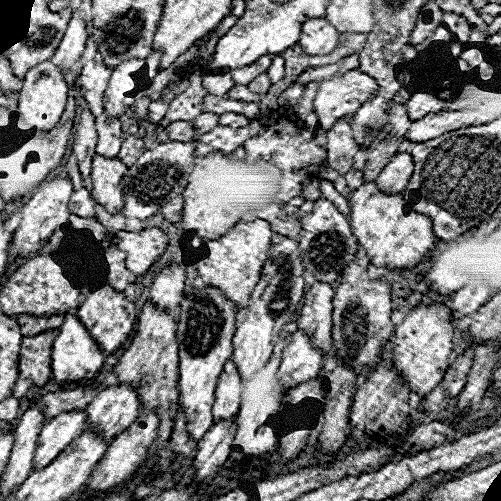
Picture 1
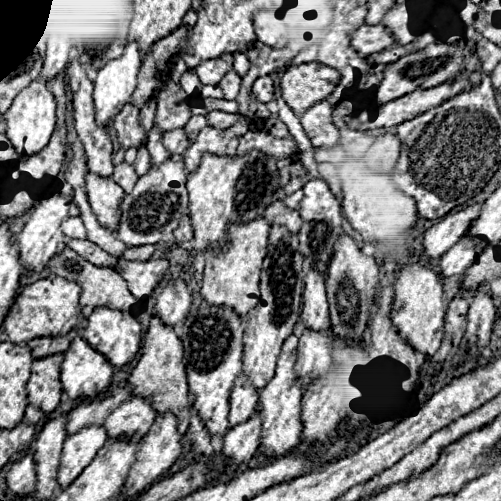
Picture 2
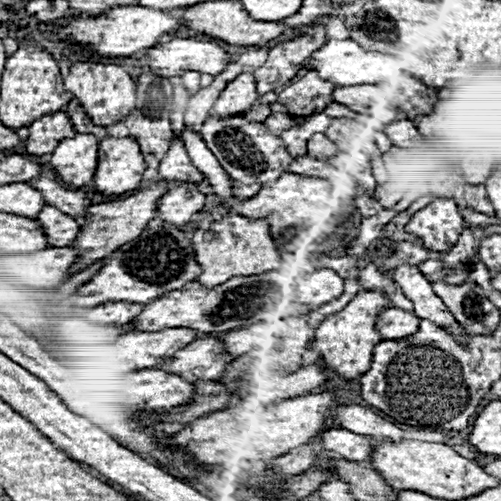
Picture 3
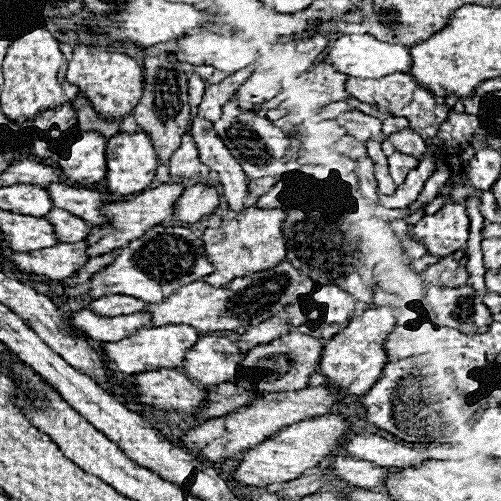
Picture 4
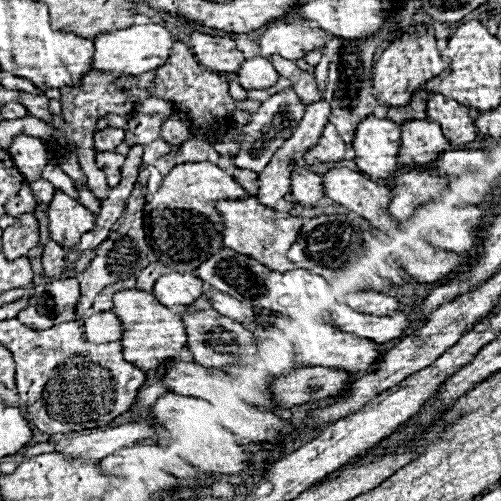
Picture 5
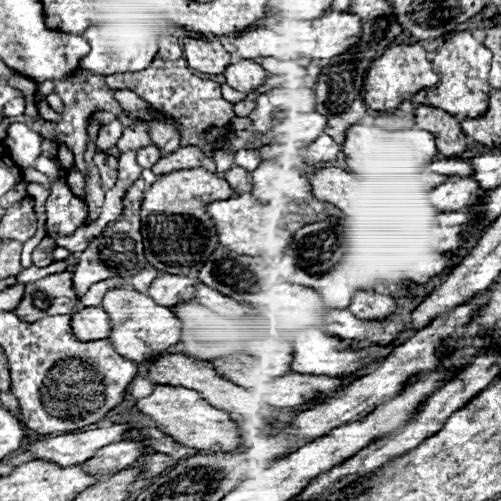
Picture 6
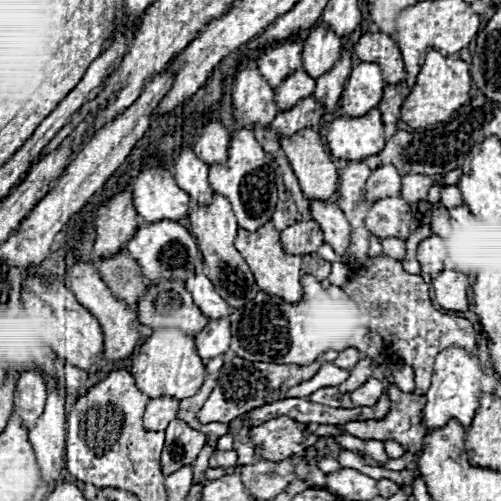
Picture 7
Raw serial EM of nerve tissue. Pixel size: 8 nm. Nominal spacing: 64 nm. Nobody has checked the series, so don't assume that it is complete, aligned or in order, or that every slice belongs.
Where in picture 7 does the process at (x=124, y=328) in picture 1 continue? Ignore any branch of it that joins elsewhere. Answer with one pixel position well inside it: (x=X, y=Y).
(x=356, y=138)

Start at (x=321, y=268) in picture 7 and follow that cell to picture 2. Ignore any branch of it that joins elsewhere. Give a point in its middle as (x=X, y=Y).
(x=184, y=232)

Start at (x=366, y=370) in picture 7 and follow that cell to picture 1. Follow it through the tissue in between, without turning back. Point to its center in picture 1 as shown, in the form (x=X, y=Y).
(x=188, y=104)

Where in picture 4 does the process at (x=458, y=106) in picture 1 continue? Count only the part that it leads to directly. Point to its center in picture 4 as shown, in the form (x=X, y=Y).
(x=461, y=307)

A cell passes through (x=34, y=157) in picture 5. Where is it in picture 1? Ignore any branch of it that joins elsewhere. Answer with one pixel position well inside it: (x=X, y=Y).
(x=319, y=37)

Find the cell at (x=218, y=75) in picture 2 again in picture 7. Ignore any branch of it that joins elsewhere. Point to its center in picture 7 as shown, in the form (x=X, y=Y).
(x=366, y=396)

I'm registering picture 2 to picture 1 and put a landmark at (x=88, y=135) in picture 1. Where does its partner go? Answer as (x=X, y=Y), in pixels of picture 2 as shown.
(x=78, y=158)

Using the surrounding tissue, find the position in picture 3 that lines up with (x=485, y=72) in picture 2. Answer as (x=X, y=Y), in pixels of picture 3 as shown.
(x=500, y=372)

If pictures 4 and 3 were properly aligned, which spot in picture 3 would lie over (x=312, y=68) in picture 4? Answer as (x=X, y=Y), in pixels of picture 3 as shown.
(x=305, y=74)

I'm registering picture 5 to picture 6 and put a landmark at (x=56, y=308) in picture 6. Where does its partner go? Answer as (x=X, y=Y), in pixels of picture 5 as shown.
(x=65, y=314)

